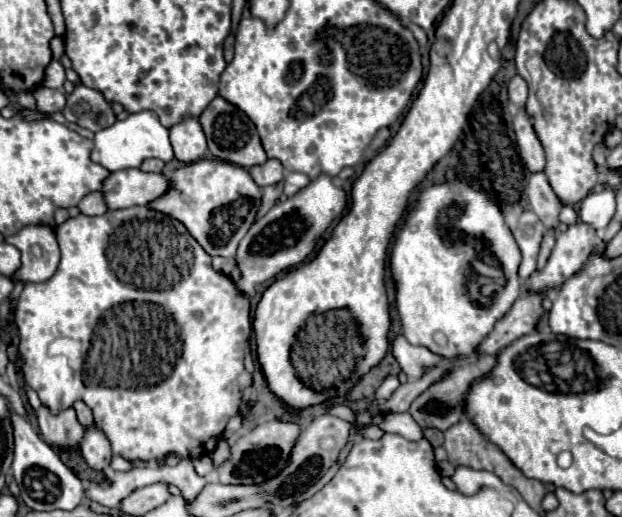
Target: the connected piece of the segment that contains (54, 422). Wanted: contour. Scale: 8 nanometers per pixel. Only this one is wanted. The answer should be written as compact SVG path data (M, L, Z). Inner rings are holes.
M48 406L38 408L38 424L44 442L52 446L66 446L74 448L84 436L84 426L80 426L74 408L70 406L68 410L60 410L54 414L48 410Z

